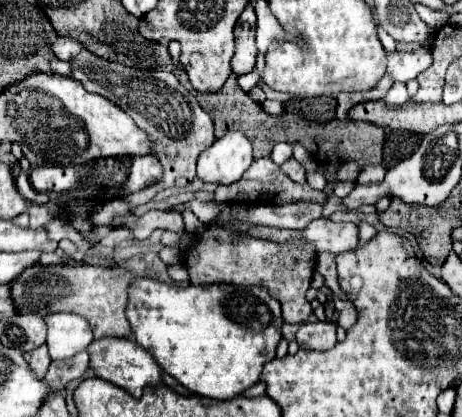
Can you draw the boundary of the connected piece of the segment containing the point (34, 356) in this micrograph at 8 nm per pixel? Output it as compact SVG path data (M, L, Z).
M41 345L37 347L35 351L27 351L25 353L25 359L29 361L29 365L33 367L33 371L39 375L39 377L45 377L47 375L47 369L51 365L51 357L47 353L47 345Z

